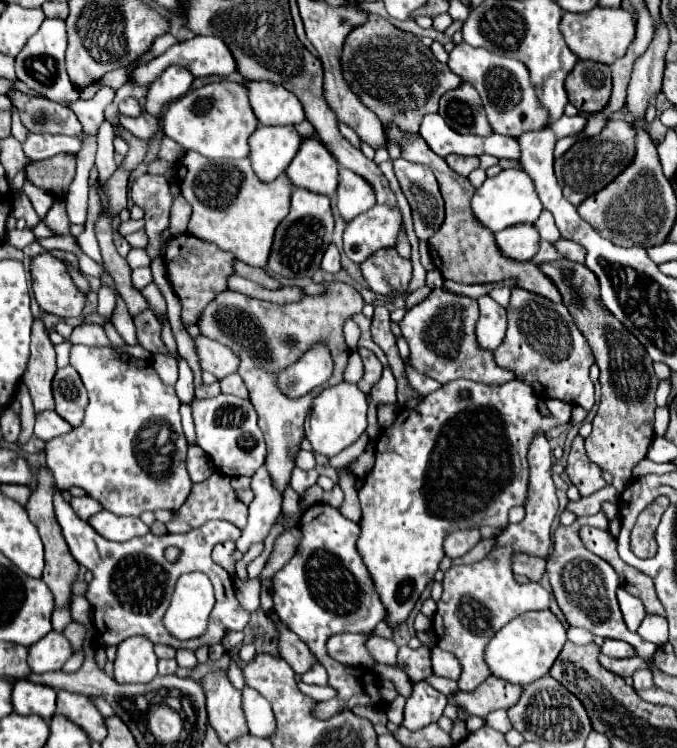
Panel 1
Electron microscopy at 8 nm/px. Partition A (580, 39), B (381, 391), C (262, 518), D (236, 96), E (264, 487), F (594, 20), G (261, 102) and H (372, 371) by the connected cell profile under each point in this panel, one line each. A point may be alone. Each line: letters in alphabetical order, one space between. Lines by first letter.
A F
B
C E
D
G
H

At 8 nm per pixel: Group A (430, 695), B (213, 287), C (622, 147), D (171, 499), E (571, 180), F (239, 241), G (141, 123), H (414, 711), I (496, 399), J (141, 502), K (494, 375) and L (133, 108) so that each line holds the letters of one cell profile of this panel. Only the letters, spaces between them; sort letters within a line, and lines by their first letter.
A H
B
C E
D J
F
G
I
K
L

